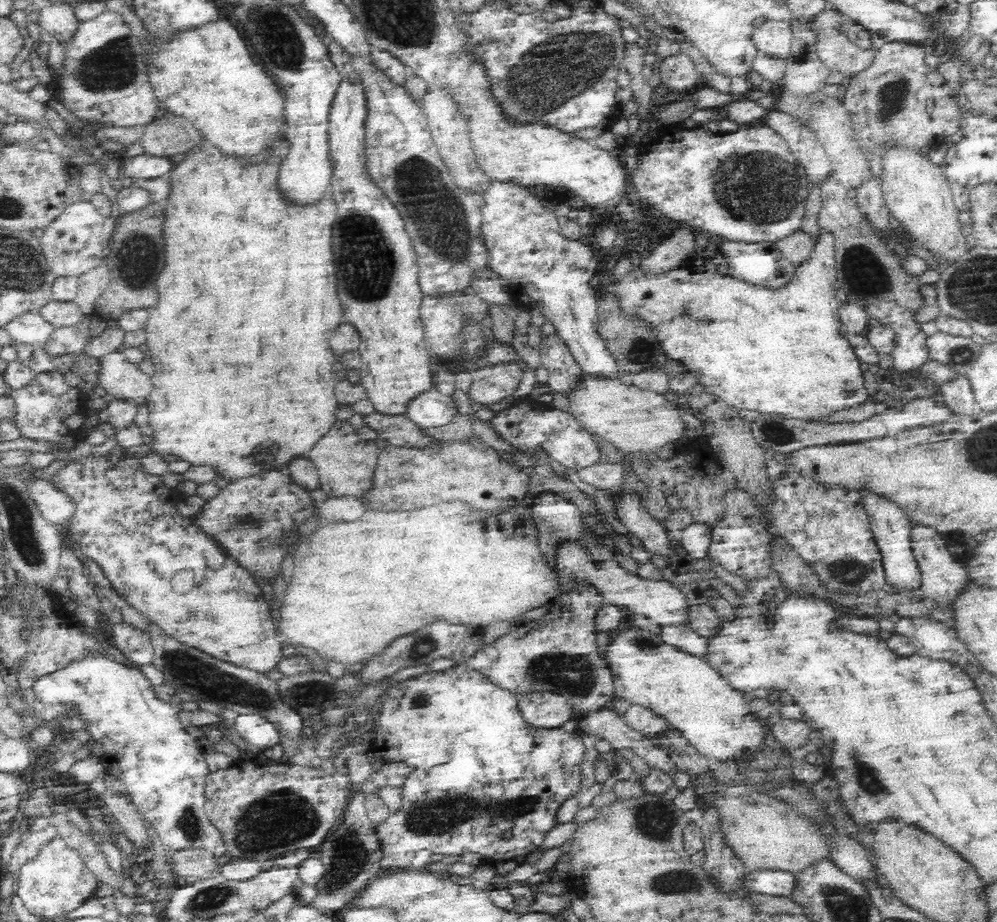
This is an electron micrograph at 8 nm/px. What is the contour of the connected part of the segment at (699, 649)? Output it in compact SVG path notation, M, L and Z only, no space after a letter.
M657 626L660 628L661 639L669 645L705 658L707 652L707 638L700 636L688 626Z

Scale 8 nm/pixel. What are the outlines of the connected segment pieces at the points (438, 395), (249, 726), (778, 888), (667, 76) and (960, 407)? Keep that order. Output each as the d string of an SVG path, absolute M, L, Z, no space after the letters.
M434 386L410 399L403 413L422 429L448 424L458 414L455 400Z
M240 714L232 725L253 749L264 750L280 743L280 729L263 716Z
M786 870L746 871L744 885L748 892L789 897L794 888L795 875Z
M682 53L666 57L660 64L658 77L662 91L679 93L703 84L692 58Z
M957 374L951 381L945 382L940 387L943 401L950 407L950 411L958 413L959 416L978 411L974 389L967 375Z

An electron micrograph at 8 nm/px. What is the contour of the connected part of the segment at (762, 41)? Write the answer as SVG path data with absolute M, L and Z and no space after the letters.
M761 20L752 29L751 41L762 54L786 59L793 41L792 25L782 20Z

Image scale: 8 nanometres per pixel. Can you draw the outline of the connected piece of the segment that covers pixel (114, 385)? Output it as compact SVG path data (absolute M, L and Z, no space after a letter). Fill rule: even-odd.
M121 350L99 359L98 381L106 390L108 399L130 399L138 406L147 402L152 390L151 375L142 372L138 364L130 363Z

